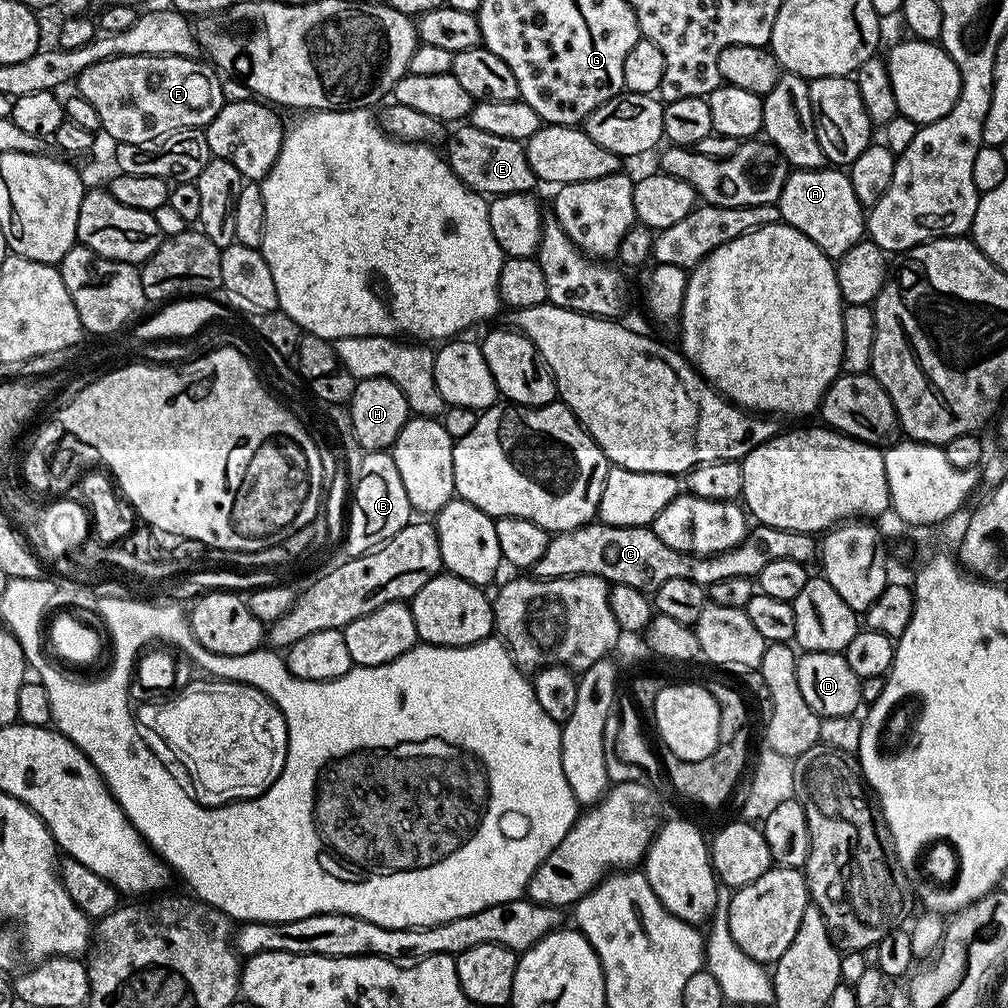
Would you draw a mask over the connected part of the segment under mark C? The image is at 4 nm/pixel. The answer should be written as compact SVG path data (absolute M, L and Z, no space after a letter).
M593 522L583 524L572 532L555 533L548 541L546 554L538 558L530 572L533 577L542 580L557 580L563 576L600 576L609 585L625 584L652 594L658 586L662 586L662 582L670 582L670 578L690 578L690 582L707 586L722 582L722 578L759 577L760 572L770 562L778 562L778 558L790 558L808 566L817 556L818 540L815 535L778 530L765 524L753 527L738 546L722 554L695 556L666 546L666 542L662 542L662 538L658 538L651 527L619 528Z

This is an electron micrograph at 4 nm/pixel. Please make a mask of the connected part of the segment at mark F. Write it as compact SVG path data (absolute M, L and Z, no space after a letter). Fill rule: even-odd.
M115 56L86 66L86 70L76 77L74 88L86 102L90 102L90 106L94 106L94 110L98 110L103 135L108 135L116 144L137 144L150 142L150 138L158 138L170 130L207 128L226 102L219 78L211 63L191 56Z

